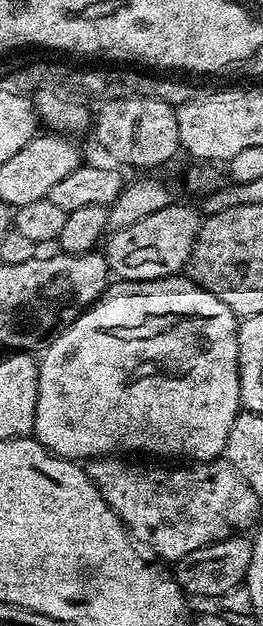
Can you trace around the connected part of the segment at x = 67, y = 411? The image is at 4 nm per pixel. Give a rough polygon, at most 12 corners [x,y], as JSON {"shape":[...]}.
{"shape":[[183,274],[120,280],[42,349],[64,460],[215,462],[240,317]]}

